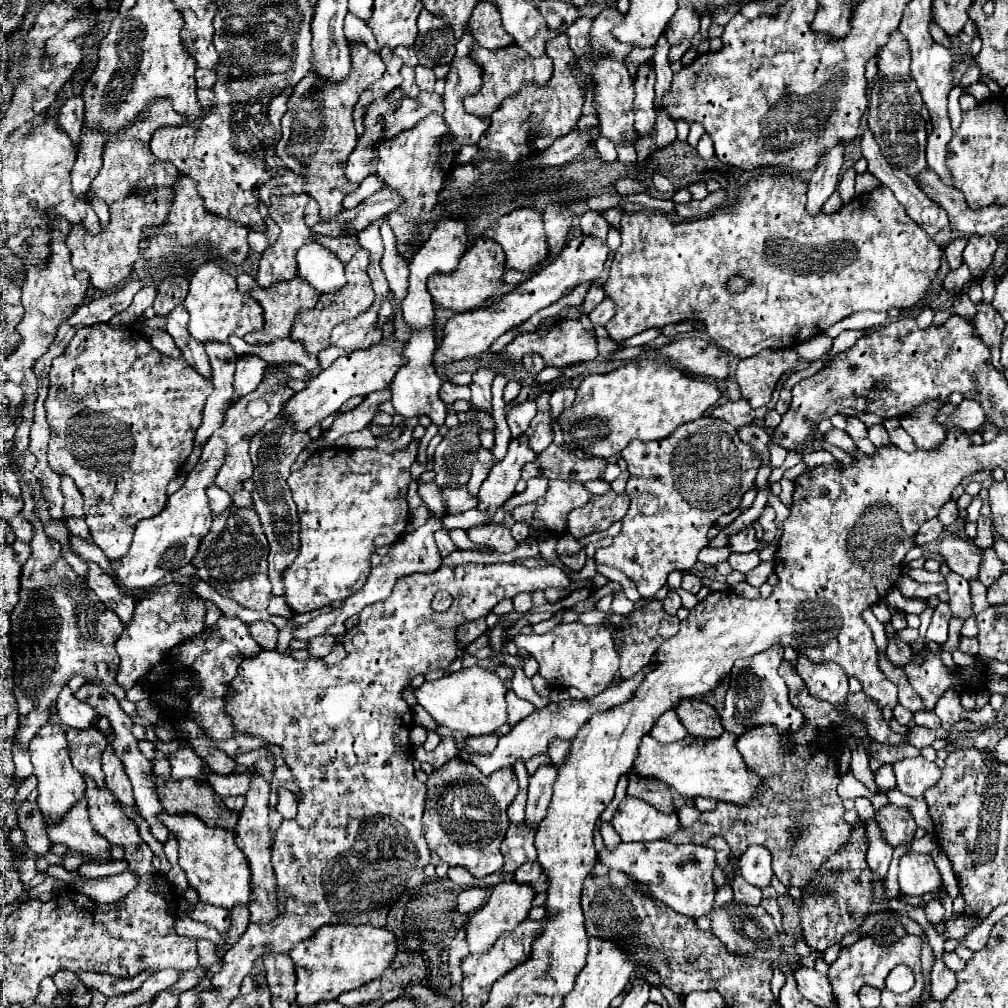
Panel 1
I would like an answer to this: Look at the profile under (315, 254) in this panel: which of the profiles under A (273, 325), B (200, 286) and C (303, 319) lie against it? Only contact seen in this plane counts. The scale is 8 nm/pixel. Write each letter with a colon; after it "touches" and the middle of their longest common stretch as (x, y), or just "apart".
A: touches (308, 284)
B: apart
C: touches (338, 289)

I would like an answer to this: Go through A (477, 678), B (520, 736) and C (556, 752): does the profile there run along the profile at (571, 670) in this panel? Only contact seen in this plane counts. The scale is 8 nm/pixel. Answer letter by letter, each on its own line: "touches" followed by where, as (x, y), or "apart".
A: apart
B: touches (598, 693)
C: apart

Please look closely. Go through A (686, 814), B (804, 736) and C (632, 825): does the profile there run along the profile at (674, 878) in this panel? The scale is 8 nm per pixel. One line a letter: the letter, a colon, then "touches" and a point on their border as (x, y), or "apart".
A: apart
B: touches (685, 843)
C: touches (642, 841)

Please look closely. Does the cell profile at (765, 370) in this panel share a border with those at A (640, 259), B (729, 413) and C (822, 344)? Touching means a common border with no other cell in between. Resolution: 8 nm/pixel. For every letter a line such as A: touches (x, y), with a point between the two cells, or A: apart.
A: touches (767, 348)
B: touches (748, 402)
C: touches (796, 352)

